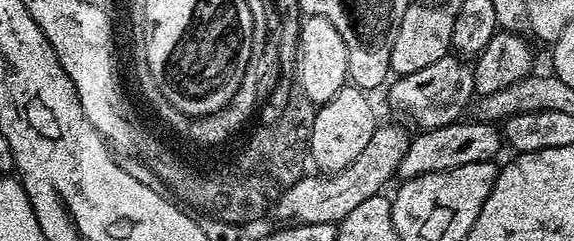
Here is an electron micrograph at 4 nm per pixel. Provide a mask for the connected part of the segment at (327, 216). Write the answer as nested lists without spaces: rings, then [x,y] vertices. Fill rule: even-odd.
[[[378,125],[375,133],[371,133],[371,141],[367,141],[367,149],[347,169],[332,173],[302,174],[301,178],[288,184],[281,196],[276,196],[271,207],[271,215],[278,219],[281,225],[296,225],[299,223],[336,223],[341,224],[367,197],[386,190],[389,178],[398,174],[400,162],[407,153],[411,140],[406,128],[385,127]]]

